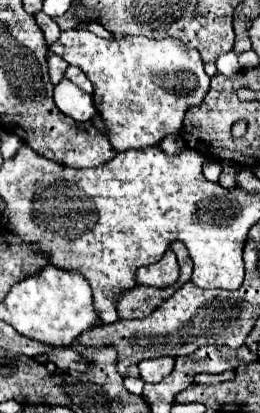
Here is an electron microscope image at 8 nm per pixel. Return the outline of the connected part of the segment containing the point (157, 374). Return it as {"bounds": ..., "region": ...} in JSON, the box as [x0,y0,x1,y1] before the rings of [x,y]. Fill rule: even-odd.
{"bounds":[138,358,174,382],"region":[[[154,358],[154,360],[142,360],[138,364],[140,378],[144,382],[160,382],[166,378],[174,368],[174,358]]]}

